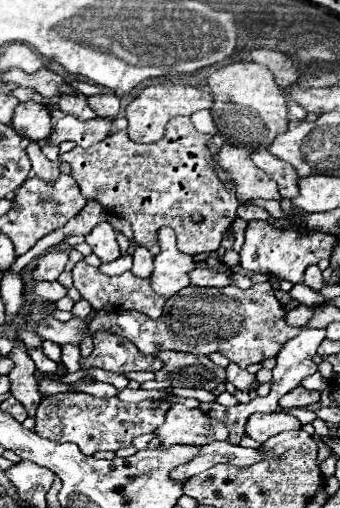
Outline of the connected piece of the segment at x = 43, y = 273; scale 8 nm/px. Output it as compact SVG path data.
M50 251L38 259L36 269L32 271L32 277L36 281L56 281L60 277L60 273L64 271L66 263L68 263L68 253Z

